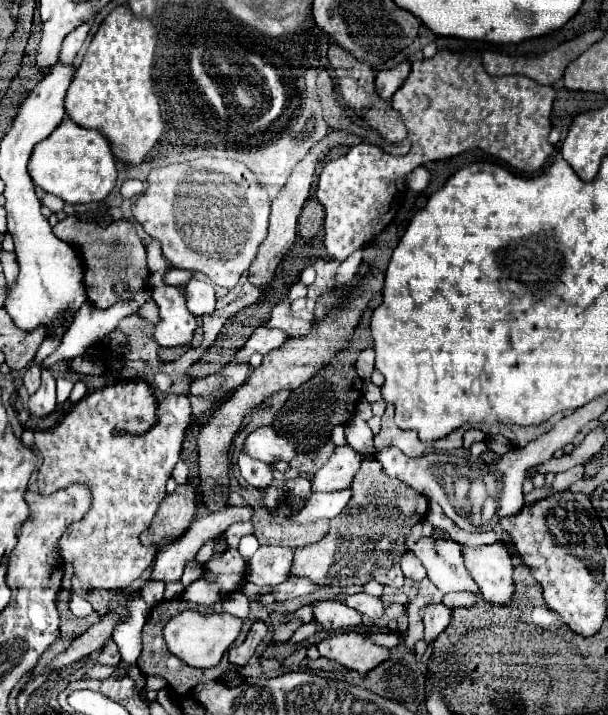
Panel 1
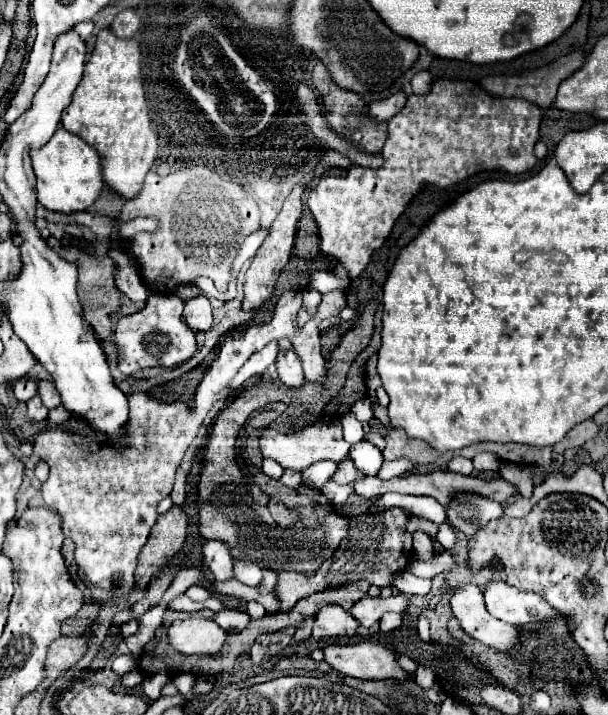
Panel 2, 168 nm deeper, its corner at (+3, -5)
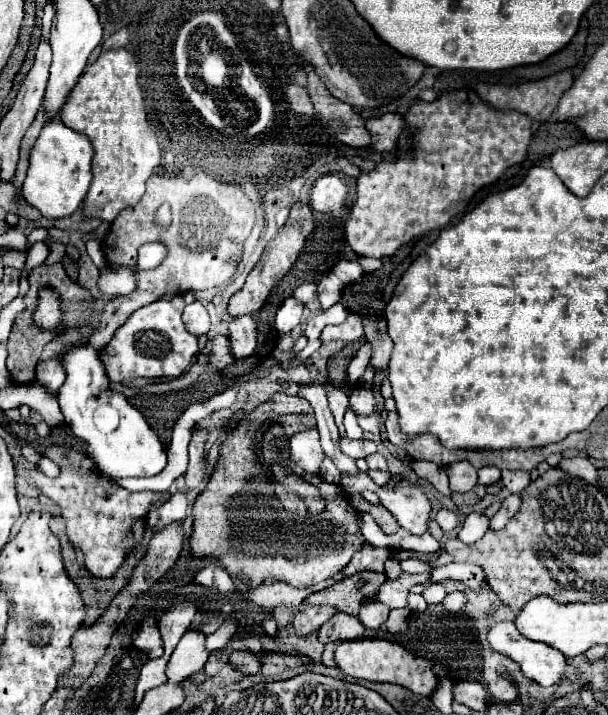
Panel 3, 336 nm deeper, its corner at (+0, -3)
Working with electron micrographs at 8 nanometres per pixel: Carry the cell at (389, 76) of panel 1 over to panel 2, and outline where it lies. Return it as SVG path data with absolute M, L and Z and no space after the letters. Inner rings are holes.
M395 93L391 95L389 99L385 101L375 101L369 105L369 113L371 113L371 119L377 121L377 123L385 123L389 121L395 113L399 113L403 109L407 101L407 95L405 93Z

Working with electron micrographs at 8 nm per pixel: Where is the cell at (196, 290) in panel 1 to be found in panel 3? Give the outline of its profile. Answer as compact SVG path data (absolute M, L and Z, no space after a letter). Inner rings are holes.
M194 301L190 305L186 305L184 309L184 325L190 333L194 335L204 335L208 333L208 327L210 327L210 317L208 317L208 311L206 307L200 303L200 301Z

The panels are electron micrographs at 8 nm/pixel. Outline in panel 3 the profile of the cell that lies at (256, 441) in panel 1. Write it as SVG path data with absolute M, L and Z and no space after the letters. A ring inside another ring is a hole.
M346 435L338 437L338 447L342 453L346 453L352 459L360 459L360 457L366 457L376 451L376 445L372 441L366 441L366 439L356 441L356 439L348 439Z

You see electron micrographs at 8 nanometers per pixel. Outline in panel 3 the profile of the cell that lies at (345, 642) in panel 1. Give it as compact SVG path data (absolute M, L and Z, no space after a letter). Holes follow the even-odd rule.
M354 639L344 641L338 645L334 653L336 665L344 675L368 681L382 681L382 683L396 683L402 685L418 695L430 695L436 687L436 675L432 673L432 663L424 657L416 657L406 651L402 645L388 641L388 639Z

